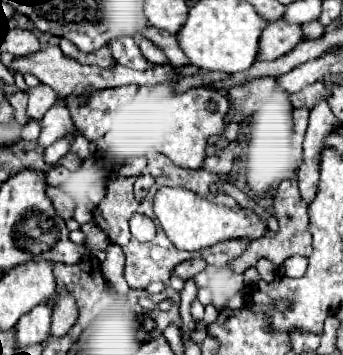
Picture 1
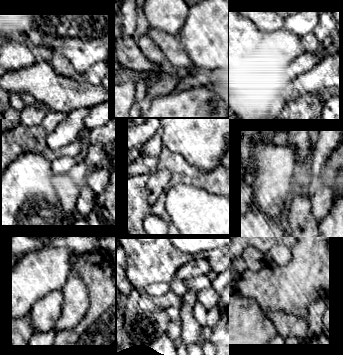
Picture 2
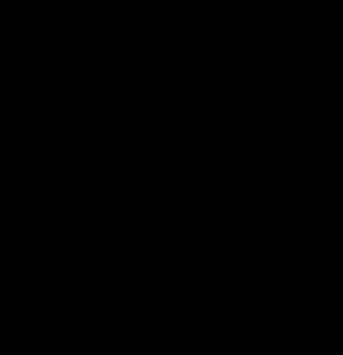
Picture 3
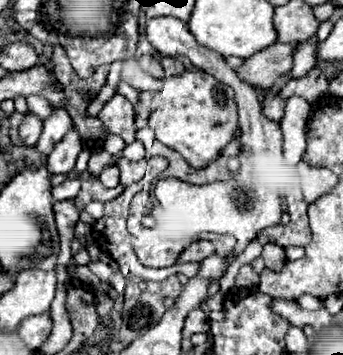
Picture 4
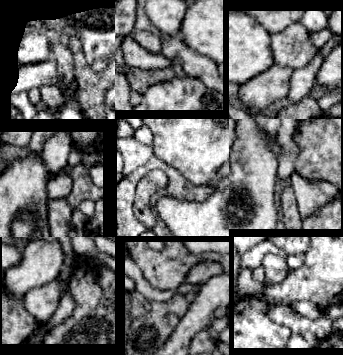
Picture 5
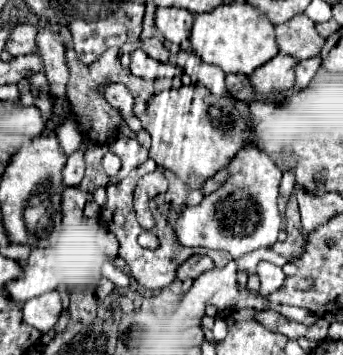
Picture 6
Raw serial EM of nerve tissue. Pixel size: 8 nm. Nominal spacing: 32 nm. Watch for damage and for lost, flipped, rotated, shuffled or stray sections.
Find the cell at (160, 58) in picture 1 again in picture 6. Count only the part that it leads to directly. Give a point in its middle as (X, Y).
(154, 49)

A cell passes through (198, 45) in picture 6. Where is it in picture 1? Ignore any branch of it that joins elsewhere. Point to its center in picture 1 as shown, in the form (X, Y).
(221, 35)

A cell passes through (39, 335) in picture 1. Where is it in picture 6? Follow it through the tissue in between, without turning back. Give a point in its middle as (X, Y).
(42, 313)

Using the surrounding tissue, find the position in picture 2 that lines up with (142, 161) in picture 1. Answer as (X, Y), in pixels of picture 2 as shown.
(155, 157)

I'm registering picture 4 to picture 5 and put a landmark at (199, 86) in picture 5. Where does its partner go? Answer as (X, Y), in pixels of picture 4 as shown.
(208, 80)

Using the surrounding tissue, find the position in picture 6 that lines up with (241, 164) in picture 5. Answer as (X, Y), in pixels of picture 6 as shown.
(244, 172)

